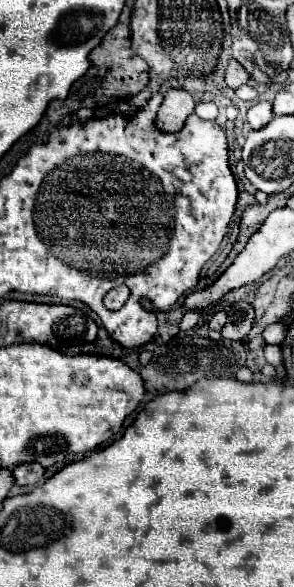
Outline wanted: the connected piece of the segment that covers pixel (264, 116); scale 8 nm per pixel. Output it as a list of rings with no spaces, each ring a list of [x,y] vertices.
[[[260,101],[256,105],[252,105],[248,109],[248,115],[246,115],[248,123],[252,129],[262,129],[266,123],[270,123],[274,119],[274,113],[272,113],[272,103],[270,101]]]

